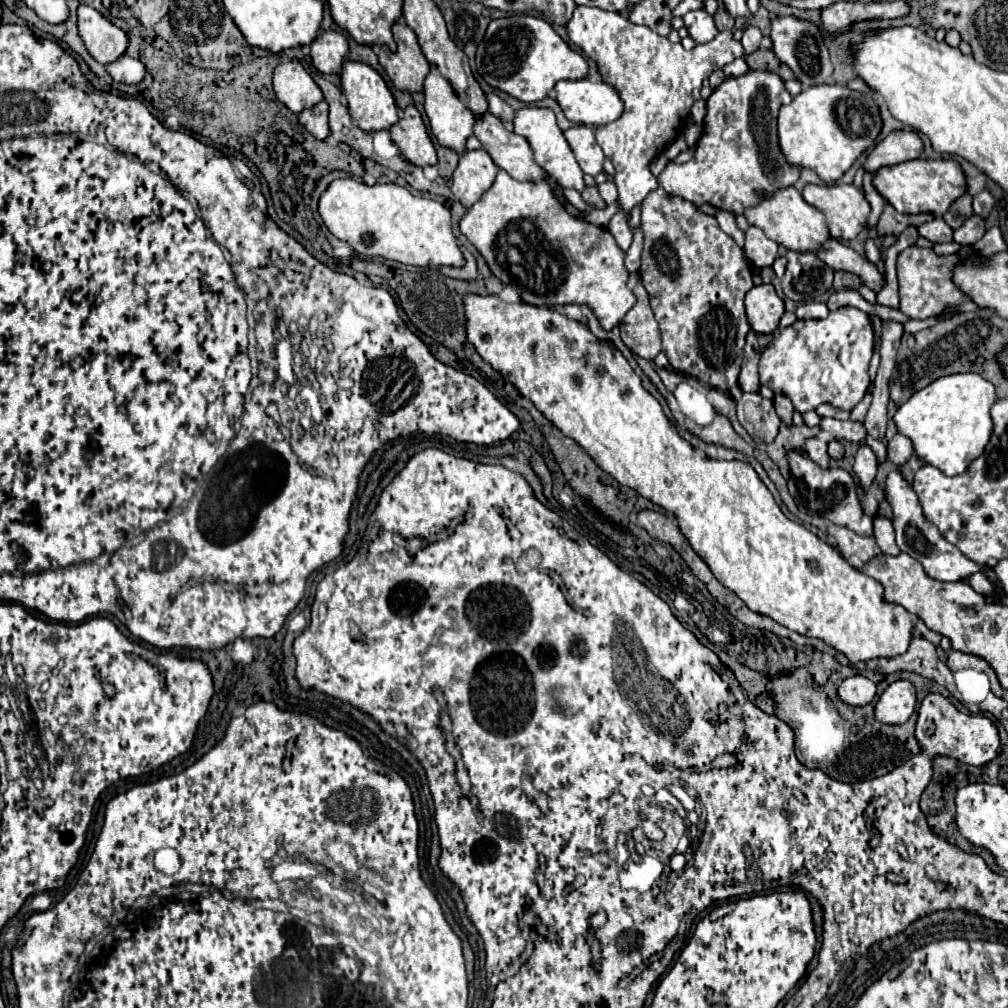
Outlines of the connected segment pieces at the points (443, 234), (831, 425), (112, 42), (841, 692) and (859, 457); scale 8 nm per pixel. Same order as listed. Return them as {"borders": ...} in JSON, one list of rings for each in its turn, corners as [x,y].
{"borders":[[[[352,178],[334,180],[318,202],[328,230],[364,256],[382,256],[412,266],[464,266],[464,254],[450,224],[450,210],[430,198],[414,196],[398,184],[368,186]]],[[[822,418],[820,430],[836,440],[850,440],[850,442],[862,442],[866,436],[866,428],[862,426],[862,422],[852,422],[852,420]]],[[[90,6],[78,8],[78,32],[100,64],[110,64],[126,54],[128,34]]],[[[860,674],[846,678],[840,688],[838,688],[838,696],[850,704],[850,706],[866,706],[874,700],[876,696],[876,684]]],[[[860,444],[858,452],[856,452],[856,462],[854,462],[854,474],[860,478],[862,486],[868,486],[878,470],[878,460],[876,454],[872,452],[872,448],[868,444]]]]}

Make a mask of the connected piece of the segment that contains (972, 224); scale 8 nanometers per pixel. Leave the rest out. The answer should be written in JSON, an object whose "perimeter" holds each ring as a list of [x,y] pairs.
{"perimeter":[[[970,216],[958,230],[954,230],[954,242],[976,244],[986,232],[986,220],[982,216]]]}

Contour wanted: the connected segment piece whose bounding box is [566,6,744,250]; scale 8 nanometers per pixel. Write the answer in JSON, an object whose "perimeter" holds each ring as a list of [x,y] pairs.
{"perimeter":[[[576,6],[566,30],[570,40],[598,64],[604,82],[614,86],[624,100],[624,114],[618,120],[596,128],[596,142],[616,168],[614,182],[618,186],[620,210],[610,220],[608,230],[616,238],[618,246],[628,250],[632,244],[628,214],[634,206],[642,204],[654,188],[658,188],[658,180],[650,172],[652,160],[684,132],[690,108],[696,100],[700,100],[702,80],[714,70],[724,68],[724,64],[734,58],[744,56],[744,48],[742,42],[734,40],[730,30],[724,30],[718,32],[712,42],[684,50],[680,42],[674,44],[652,32],[648,26],[632,24],[618,12],[592,6]]]}

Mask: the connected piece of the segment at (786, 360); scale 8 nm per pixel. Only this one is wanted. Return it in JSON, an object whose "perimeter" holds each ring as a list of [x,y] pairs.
{"perimeter":[[[838,308],[824,320],[796,320],[792,326],[774,334],[772,344],[762,352],[760,358],[760,382],[774,392],[790,396],[798,412],[816,410],[820,404],[830,402],[840,410],[852,410],[868,390],[868,364],[874,348],[874,328],[870,316],[858,308]]]}

